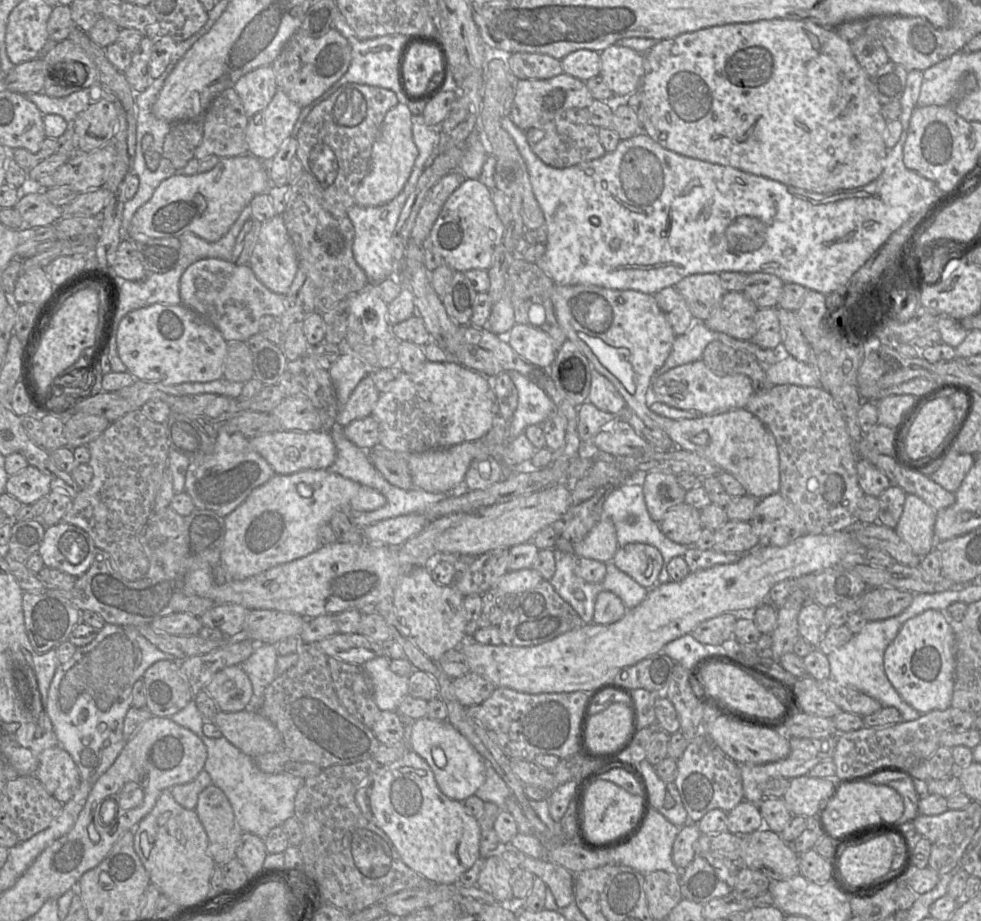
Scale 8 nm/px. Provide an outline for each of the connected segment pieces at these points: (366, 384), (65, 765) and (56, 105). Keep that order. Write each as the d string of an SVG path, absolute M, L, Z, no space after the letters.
M367 375L356 386L346 405L338 411L336 424L345 427L350 423L370 416L377 404L380 392L373 379Z
M60 744L41 753L35 776L47 792L62 804L67 803L79 787L76 764Z
M94 88L82 89L64 97L49 97L44 93L29 93L24 96L38 107L42 115L60 115L70 125L91 102L101 98L98 97Z

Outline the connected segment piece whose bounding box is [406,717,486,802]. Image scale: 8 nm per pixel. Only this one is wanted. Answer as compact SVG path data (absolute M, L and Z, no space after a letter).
M428 717L415 720L406 730L406 741L409 748L430 766L439 789L449 799L463 802L475 795L485 782L486 760L448 721L432 720Z

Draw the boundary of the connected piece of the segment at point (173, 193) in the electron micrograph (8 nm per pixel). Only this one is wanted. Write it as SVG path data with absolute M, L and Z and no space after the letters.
M249 153L221 158L219 163L207 172L194 175L177 172L163 180L152 197L136 211L125 237L135 242L137 239L179 237L191 232L208 242L216 242L229 231L251 200L256 195L267 192L270 186L269 174L263 162Z

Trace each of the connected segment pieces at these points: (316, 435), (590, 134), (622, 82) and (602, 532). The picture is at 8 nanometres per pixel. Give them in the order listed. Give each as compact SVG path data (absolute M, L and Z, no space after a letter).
M324 430L277 431L250 439L252 448L273 468L275 474L293 474L303 470L328 469L336 459L336 446L330 432Z
M565 116L553 119L540 126L530 128L526 137L532 151L546 164L555 168L568 168L602 157L606 150L594 125L575 124Z
M613 44L600 52L600 76L615 96L629 96L640 89L645 74L644 55Z
M601 517L588 534L574 546L576 557L612 562L618 549L616 530L611 519Z

